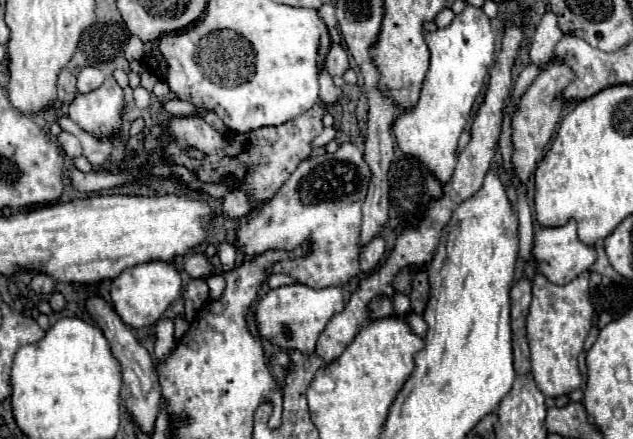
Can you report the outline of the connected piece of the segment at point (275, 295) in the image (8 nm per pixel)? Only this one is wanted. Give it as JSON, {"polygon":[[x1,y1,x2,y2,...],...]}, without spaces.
{"polygon":[[304,284,282,286,270,290,260,302,256,310,256,320,260,334,270,338,276,346,284,350,300,350,302,354,312,354,316,348,316,340,326,328,328,320,344,310,344,298,338,288,310,288]]}

